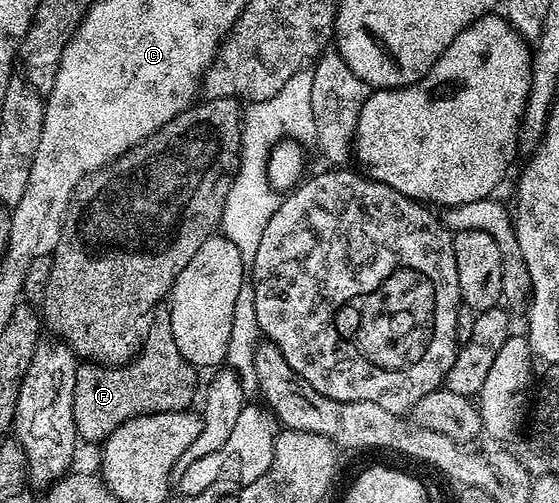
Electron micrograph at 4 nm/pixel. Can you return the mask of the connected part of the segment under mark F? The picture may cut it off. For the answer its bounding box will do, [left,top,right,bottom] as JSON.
[72,302,198,442]

